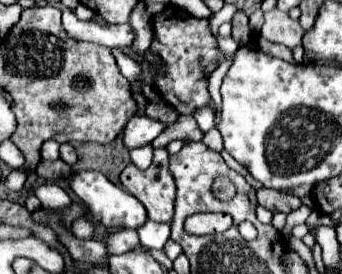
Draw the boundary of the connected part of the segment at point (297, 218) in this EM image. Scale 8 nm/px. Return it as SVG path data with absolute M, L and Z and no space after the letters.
M301 205L298 209L290 212L287 215L285 227L280 231L281 236L283 236L286 240L289 239L293 227L305 223L311 212L312 210L304 205Z

